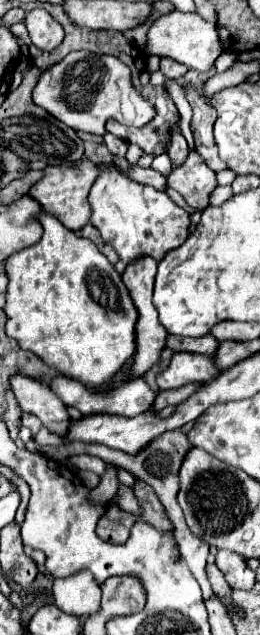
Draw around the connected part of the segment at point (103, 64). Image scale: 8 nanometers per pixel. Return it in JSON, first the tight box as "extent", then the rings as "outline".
{"extent":[32,51,156,135],"outline":[[[74,51],[40,73],[32,91],[32,101],[68,127],[94,135],[106,133],[104,123],[110,118],[126,126],[142,127],[156,112],[152,103],[134,89],[130,75],[132,71],[112,55]]]}

